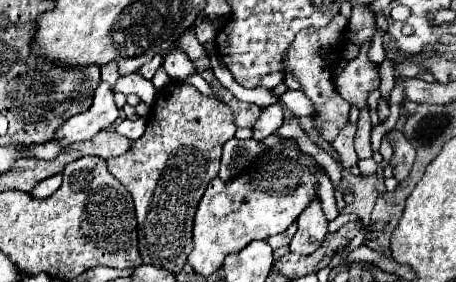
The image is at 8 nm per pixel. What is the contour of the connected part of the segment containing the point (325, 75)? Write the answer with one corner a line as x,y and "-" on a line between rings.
335,16
335,22
331,26
325,26
325,30
305,30
303,34
297,34
291,50
287,52
287,62
283,62
283,70
291,72
301,82
301,92
305,92
317,106
317,114
313,116
319,136
325,142
333,142
337,134
343,130
343,126
349,122
349,102
343,100
335,86
333,86
333,68
343,58
343,32
347,26
345,16

